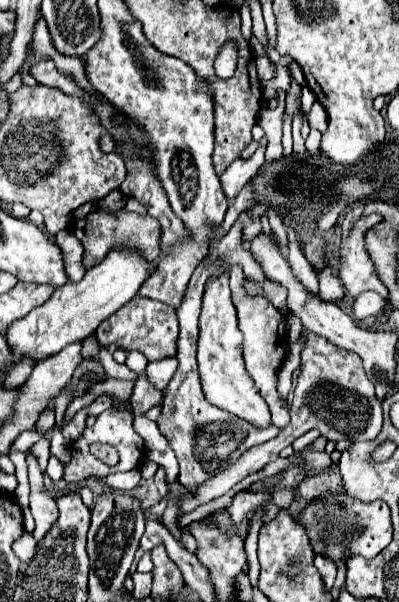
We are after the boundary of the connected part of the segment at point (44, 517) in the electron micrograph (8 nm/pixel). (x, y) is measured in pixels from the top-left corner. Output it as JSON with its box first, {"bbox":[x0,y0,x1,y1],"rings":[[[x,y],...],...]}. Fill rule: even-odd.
{"bbox":[26,450,58,544],"rings":[[[30,450],[26,452],[26,461],[30,484],[29,507],[36,524],[33,536],[40,544],[58,518],[58,509],[54,499],[43,491],[43,474]]]}

